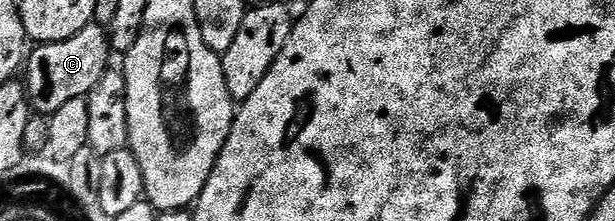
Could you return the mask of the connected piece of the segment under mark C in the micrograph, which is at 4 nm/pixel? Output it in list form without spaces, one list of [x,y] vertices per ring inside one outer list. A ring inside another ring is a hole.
[[[96,22],[63,42],[43,44],[34,49],[34,52],[32,49],[28,53],[27,63],[23,68],[23,83],[34,113],[52,114],[59,110],[59,106],[71,102],[71,98],[88,97],[89,91],[110,67],[109,33]]]

